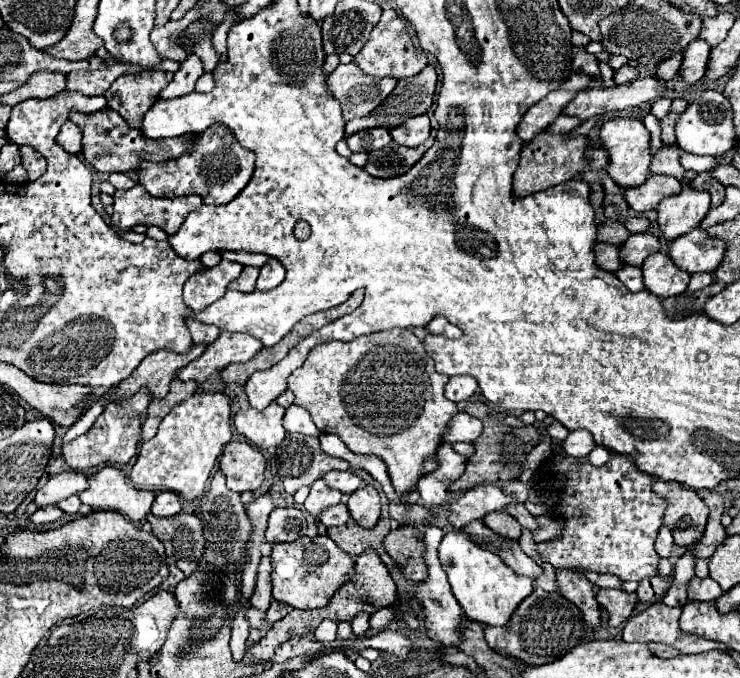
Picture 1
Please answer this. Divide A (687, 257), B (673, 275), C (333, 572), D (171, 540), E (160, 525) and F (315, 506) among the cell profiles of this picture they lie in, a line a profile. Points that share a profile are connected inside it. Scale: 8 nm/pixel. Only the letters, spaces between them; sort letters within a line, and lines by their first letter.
A
B
C
D E
F

